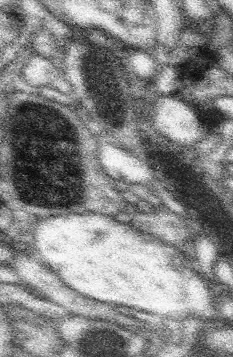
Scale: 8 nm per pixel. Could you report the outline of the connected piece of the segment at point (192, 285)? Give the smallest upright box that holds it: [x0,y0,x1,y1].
[29,211,217,321]

